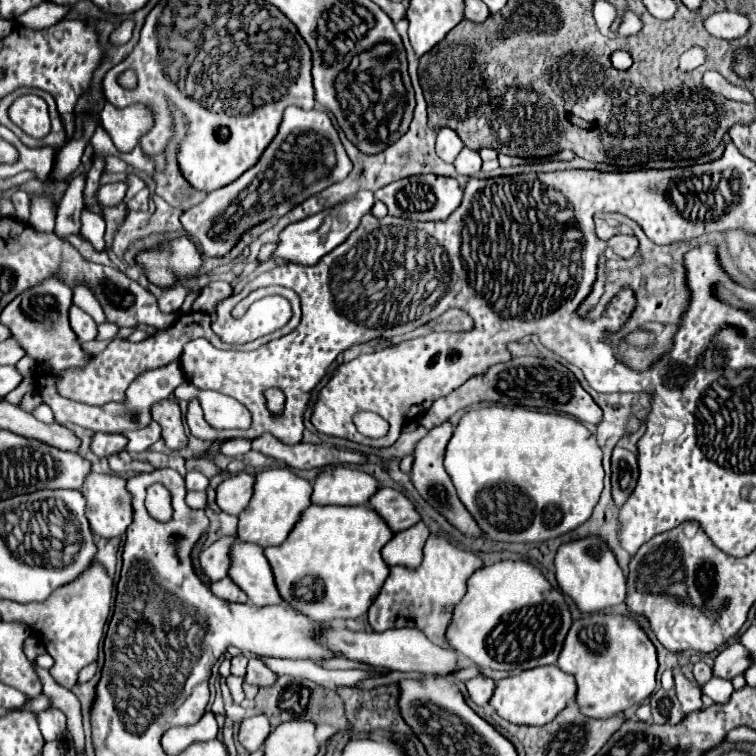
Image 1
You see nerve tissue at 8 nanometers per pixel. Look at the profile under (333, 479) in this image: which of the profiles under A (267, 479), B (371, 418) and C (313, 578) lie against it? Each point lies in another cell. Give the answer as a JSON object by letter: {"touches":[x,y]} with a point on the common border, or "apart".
{"A":{"touches":[311,493]},"B":"apart","C":{"touches":[339,504]}}

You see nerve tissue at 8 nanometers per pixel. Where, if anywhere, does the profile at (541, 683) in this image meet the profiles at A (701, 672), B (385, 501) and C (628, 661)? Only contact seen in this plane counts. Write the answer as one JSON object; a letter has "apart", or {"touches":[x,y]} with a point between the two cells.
{"A":"apart","B":"apart","C":{"touches":[573,677]}}

